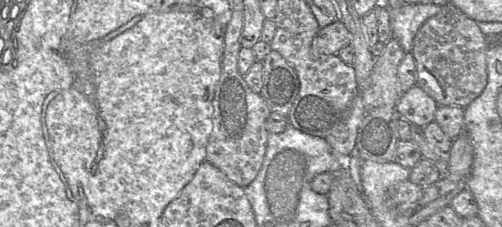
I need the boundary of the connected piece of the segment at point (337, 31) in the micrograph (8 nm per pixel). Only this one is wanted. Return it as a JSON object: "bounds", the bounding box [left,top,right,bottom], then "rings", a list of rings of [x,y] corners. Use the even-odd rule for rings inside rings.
{"bounds":[310,19,350,59],"rings":[[[338,19],[318,30],[312,40],[310,54],[313,59],[325,59],[336,55],[346,45],[350,45],[350,34],[344,23]]]}

